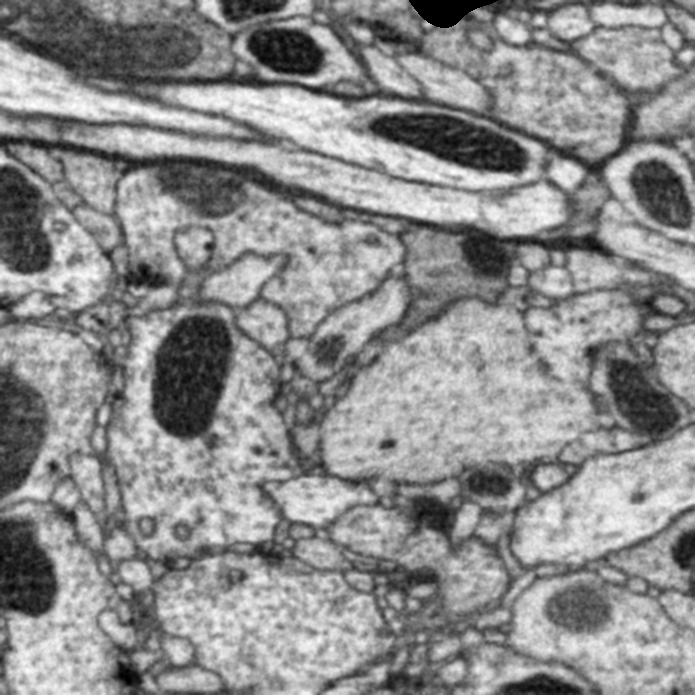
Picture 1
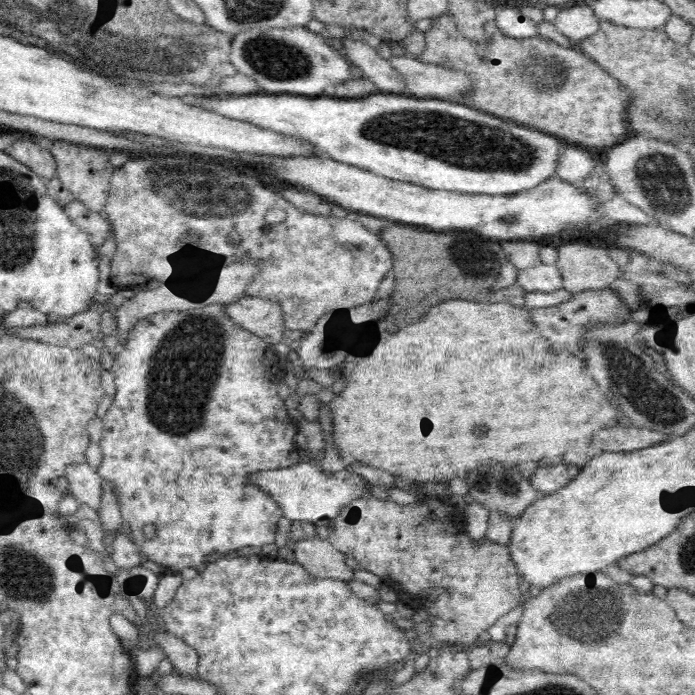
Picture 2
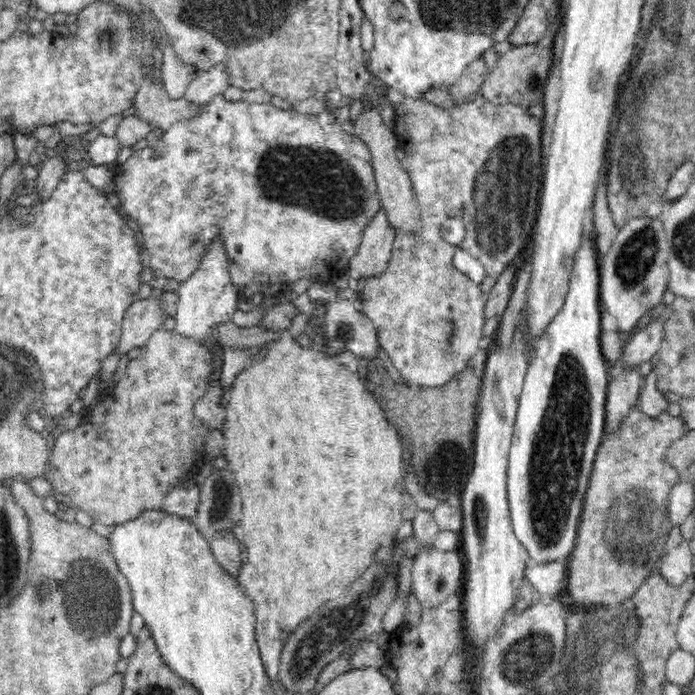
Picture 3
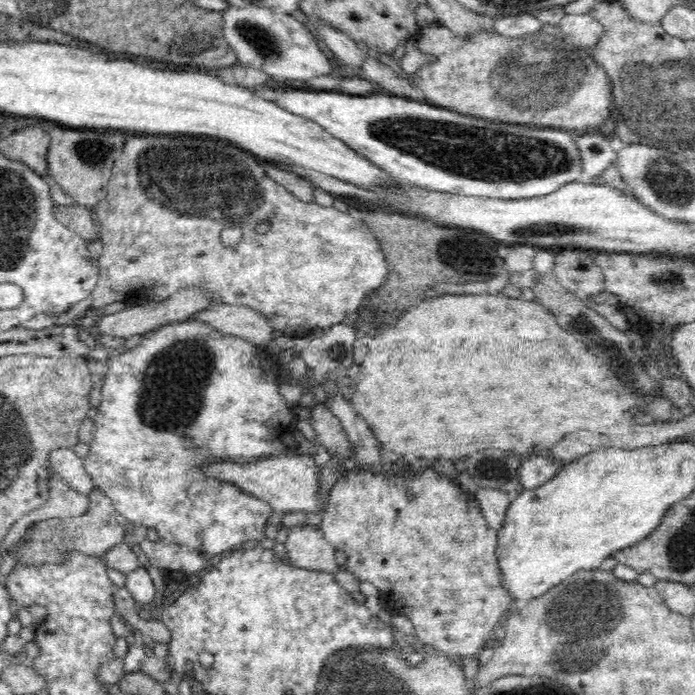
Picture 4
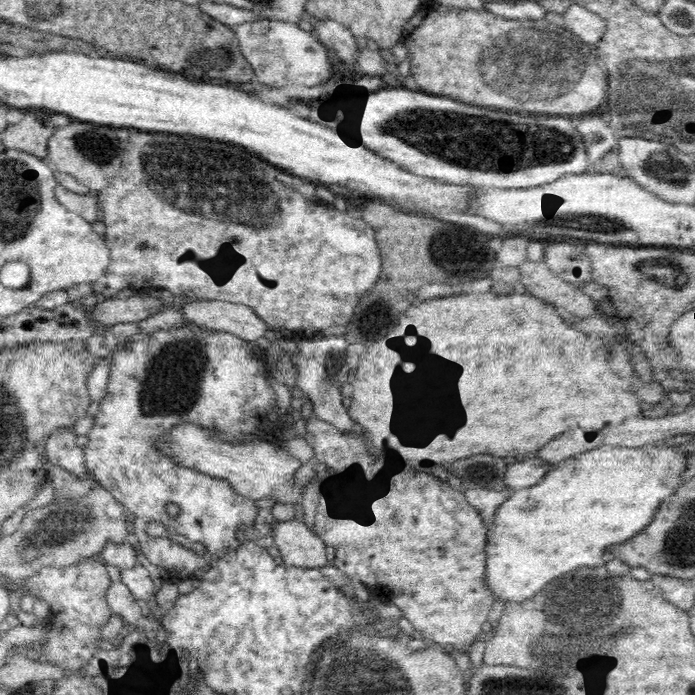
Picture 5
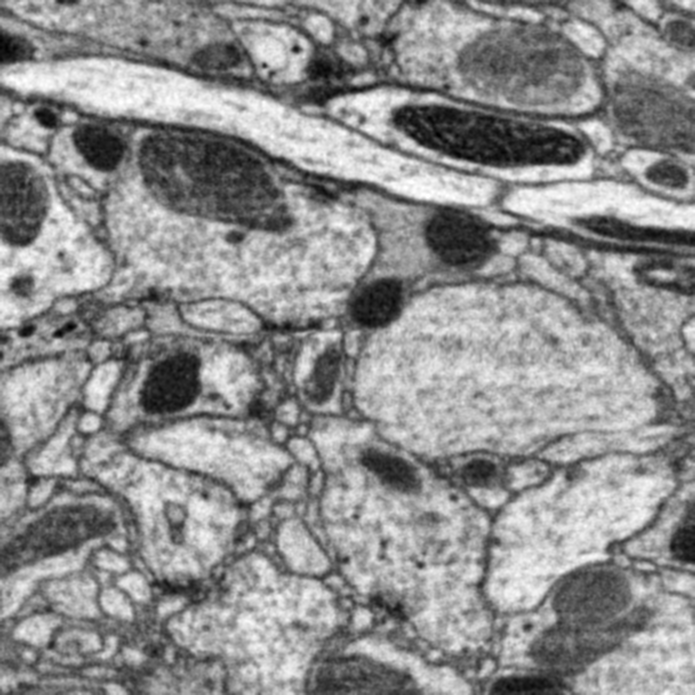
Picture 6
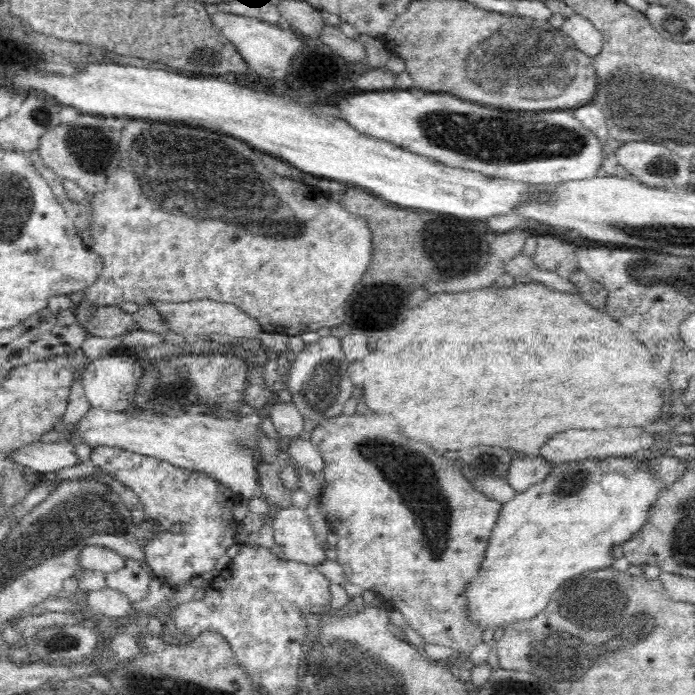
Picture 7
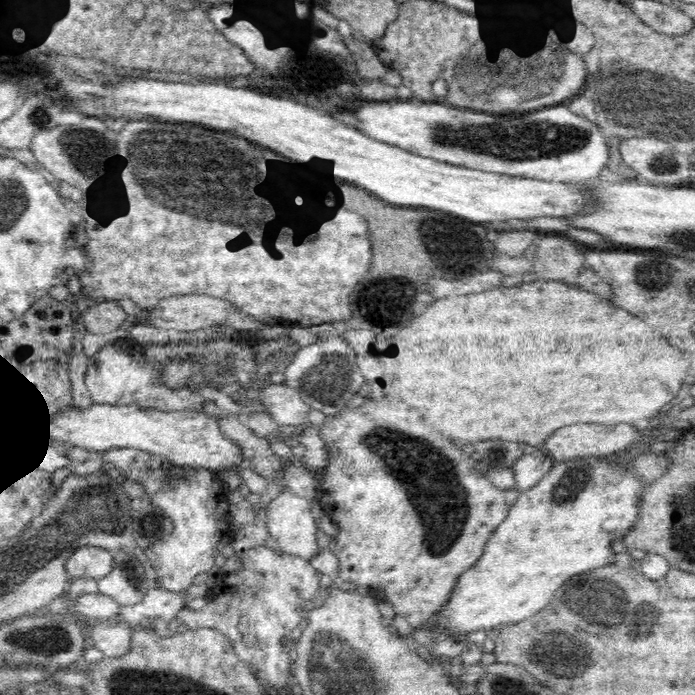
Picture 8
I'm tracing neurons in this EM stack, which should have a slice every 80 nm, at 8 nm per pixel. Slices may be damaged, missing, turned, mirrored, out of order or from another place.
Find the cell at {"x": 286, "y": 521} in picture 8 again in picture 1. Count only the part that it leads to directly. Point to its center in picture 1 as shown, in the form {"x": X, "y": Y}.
{"x": 321, "y": 554}

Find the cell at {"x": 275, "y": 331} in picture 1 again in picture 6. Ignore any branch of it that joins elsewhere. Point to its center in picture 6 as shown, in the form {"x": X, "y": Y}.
{"x": 220, "y": 315}

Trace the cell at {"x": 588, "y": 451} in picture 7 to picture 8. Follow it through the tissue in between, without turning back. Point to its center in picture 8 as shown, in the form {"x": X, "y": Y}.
{"x": 578, "y": 441}

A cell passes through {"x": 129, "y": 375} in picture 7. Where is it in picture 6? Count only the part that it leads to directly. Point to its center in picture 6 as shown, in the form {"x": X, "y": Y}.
{"x": 100, "y": 387}

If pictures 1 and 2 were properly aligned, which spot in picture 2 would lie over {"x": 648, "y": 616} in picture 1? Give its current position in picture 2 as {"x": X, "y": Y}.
{"x": 656, "y": 623}

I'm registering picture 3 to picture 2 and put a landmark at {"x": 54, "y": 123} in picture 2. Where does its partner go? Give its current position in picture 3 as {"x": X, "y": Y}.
{"x": 561, "y": 46}

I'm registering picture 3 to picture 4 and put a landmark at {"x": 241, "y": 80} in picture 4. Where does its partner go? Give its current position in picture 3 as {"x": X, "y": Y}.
{"x": 598, "y": 235}

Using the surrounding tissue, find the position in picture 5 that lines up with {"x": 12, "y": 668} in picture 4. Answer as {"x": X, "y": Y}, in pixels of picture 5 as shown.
{"x": 13, "y": 662}

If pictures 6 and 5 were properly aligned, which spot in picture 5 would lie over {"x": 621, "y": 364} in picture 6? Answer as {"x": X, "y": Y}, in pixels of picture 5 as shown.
{"x": 611, "y": 360}

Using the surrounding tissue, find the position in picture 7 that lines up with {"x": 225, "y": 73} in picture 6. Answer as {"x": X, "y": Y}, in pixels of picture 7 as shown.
{"x": 214, "y": 72}

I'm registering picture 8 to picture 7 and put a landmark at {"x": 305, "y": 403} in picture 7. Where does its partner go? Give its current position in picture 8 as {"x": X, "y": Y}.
{"x": 309, "y": 392}

